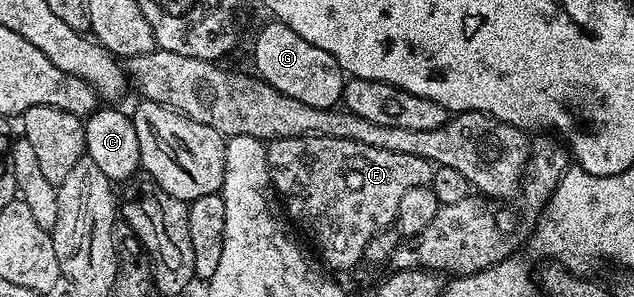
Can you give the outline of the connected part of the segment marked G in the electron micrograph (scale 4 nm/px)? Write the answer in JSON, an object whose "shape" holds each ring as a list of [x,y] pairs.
{"shape":[[[270,20],[270,23],[255,36],[254,66],[258,69],[257,77],[276,92],[318,109],[335,109],[341,103],[342,90],[348,81],[340,64],[336,64],[336,60],[328,56],[324,48],[308,44],[304,36],[296,36],[292,28],[277,20]]]}

